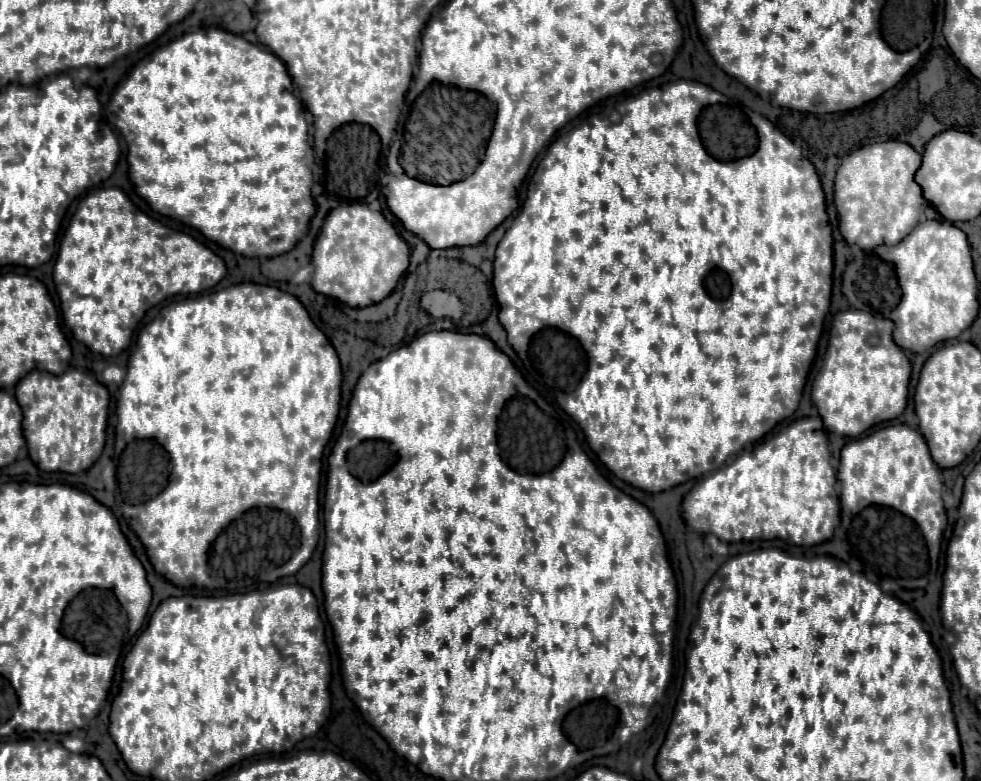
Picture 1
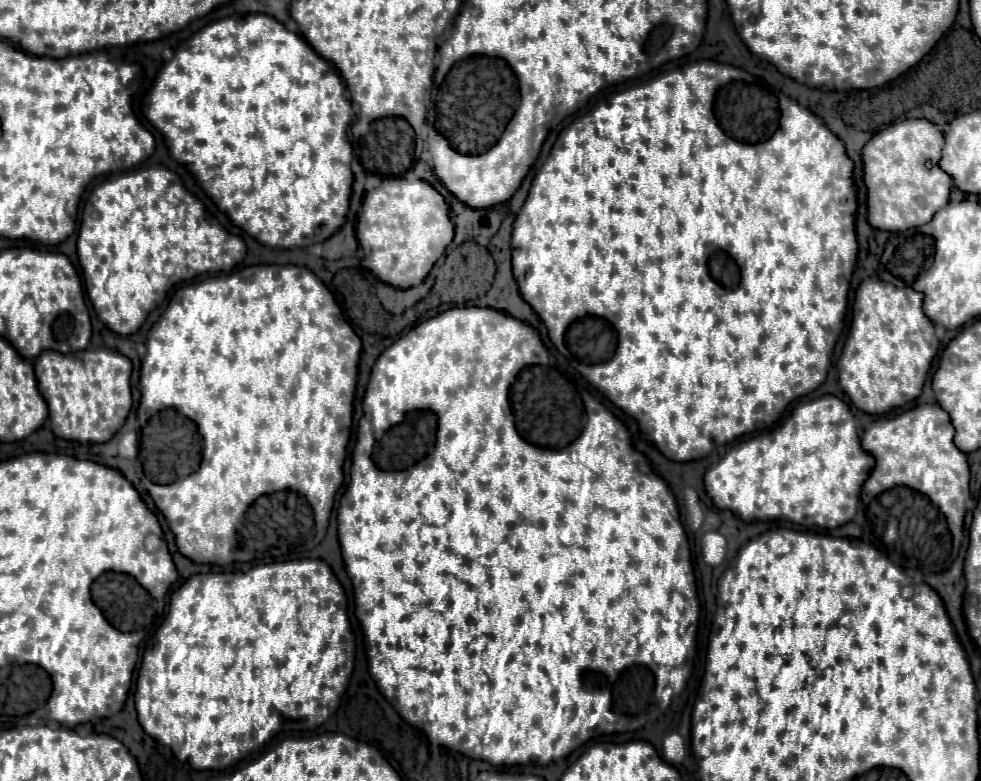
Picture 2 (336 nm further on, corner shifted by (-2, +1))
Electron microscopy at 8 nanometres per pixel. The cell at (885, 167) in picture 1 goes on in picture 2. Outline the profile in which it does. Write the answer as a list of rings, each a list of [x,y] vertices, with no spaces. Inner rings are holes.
[[[907,119],[871,137],[863,147],[863,183],[867,187],[867,221],[879,231],[907,231],[933,219],[949,201],[951,179],[937,167],[943,133],[925,119]]]

